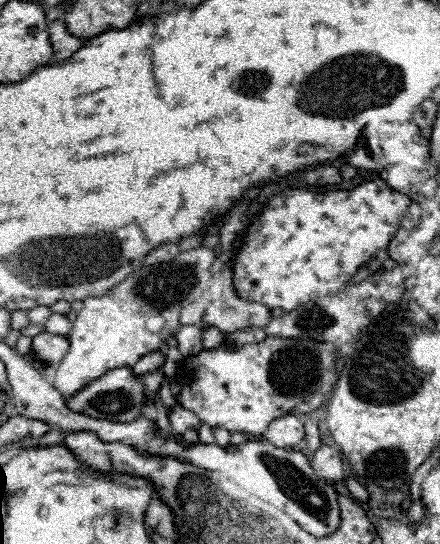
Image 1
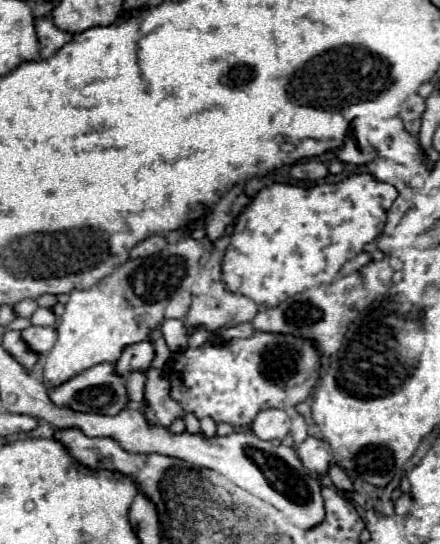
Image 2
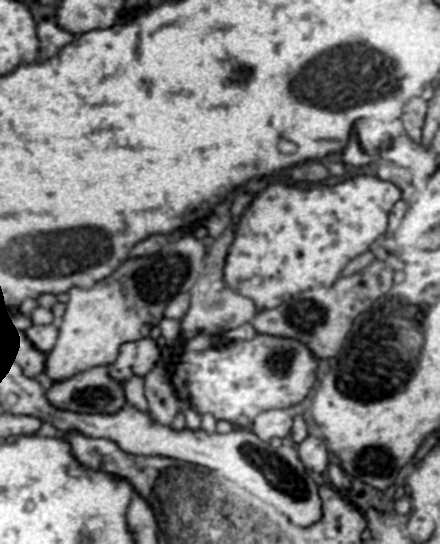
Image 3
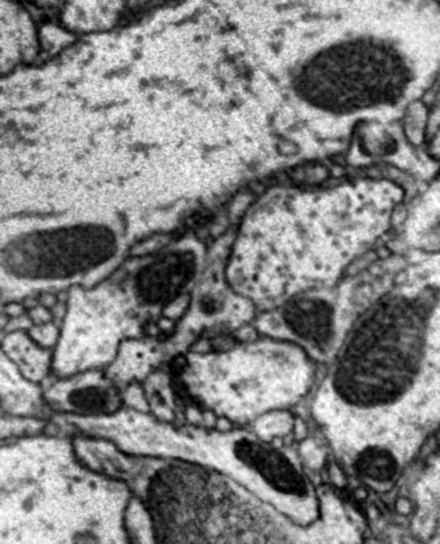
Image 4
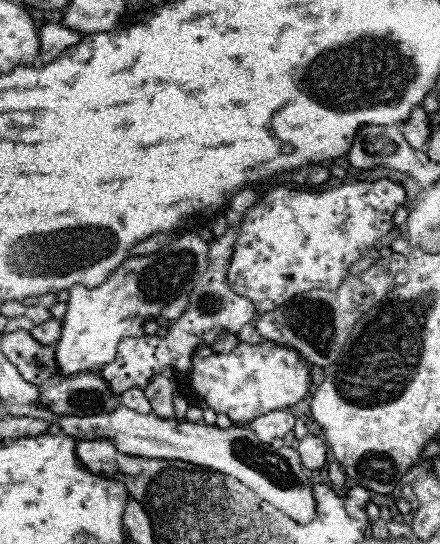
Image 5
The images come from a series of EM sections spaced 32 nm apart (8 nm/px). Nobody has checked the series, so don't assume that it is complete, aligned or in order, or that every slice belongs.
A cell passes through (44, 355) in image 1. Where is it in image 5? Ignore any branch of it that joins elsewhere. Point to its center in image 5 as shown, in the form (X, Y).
(48, 334)

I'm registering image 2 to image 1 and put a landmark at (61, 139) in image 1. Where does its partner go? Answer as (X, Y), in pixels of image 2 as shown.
(47, 133)

